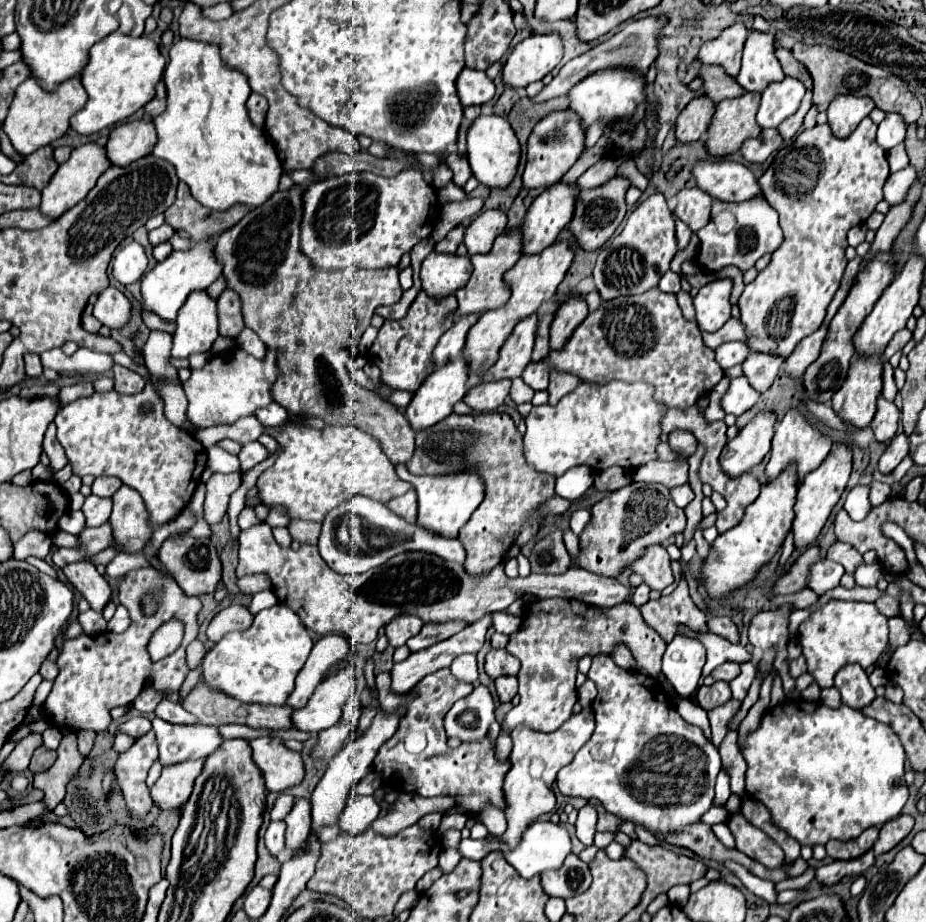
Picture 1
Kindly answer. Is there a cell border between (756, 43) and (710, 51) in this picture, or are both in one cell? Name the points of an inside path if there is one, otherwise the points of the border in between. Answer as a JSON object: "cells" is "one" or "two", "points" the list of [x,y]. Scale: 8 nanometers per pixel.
{"cells":"two","points":[[736,78],[741,69],[741,58],[743,57],[743,48],[749,32]]}

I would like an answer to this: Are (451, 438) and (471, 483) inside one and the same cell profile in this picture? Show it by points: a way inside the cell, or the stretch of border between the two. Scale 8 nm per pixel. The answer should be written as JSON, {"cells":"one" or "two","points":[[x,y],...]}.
{"cells":"two","points":[[406,466],[408,471],[414,475],[451,475],[472,470],[483,479],[485,485],[483,501],[472,513],[466,525],[460,529],[458,538]]}

